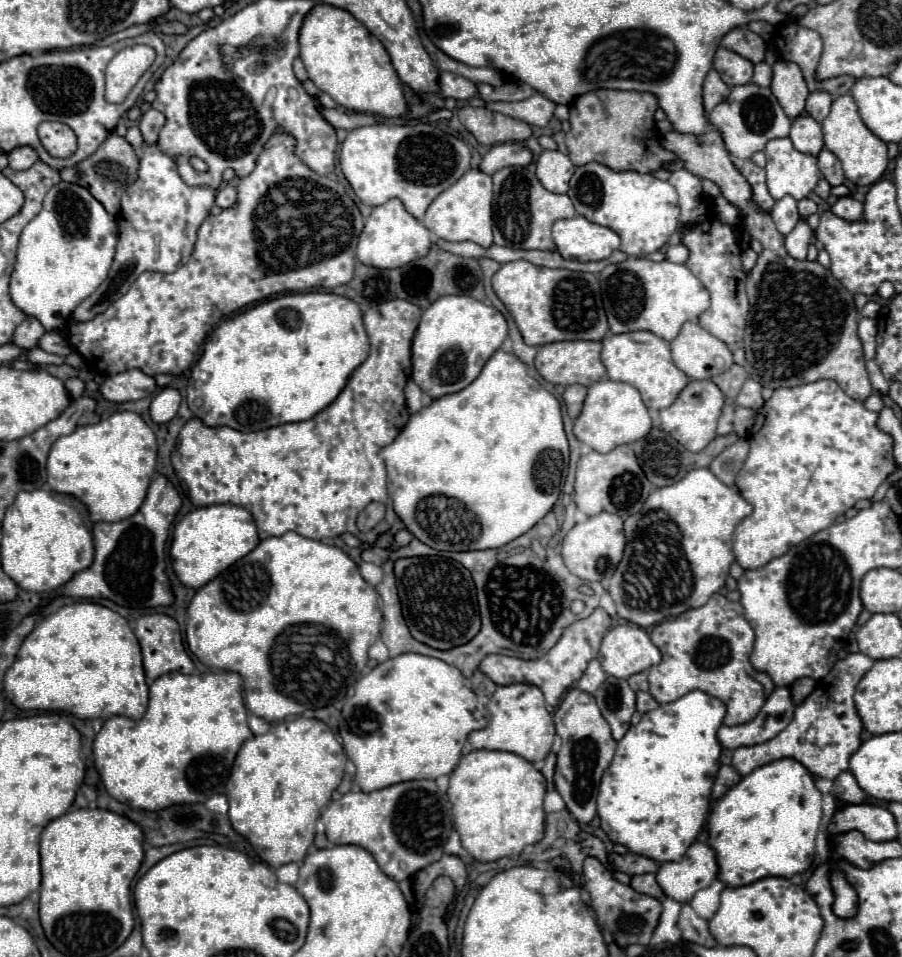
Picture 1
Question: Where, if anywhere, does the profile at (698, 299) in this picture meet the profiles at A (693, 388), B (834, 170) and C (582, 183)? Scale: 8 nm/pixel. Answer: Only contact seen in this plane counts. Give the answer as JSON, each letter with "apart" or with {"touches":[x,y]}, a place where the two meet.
{"A":"apart","B":"apart","C":{"touches":[626,258]}}

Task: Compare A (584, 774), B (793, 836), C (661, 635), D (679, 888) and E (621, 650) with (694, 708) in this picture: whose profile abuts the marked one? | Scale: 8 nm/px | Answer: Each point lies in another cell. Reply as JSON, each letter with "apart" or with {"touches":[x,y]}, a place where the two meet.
{"A":{"touches":[601,780]},"B":{"touches":[708,812]},"C":{"touches":[702,692]},"D":{"touches":[678,859]},"E":"apart"}

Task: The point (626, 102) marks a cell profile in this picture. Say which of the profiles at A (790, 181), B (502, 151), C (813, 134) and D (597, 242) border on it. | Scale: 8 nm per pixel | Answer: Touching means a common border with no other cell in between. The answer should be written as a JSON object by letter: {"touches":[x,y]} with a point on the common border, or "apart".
{"A":"apart","B":"apart","C":"apart","D":"apart"}

